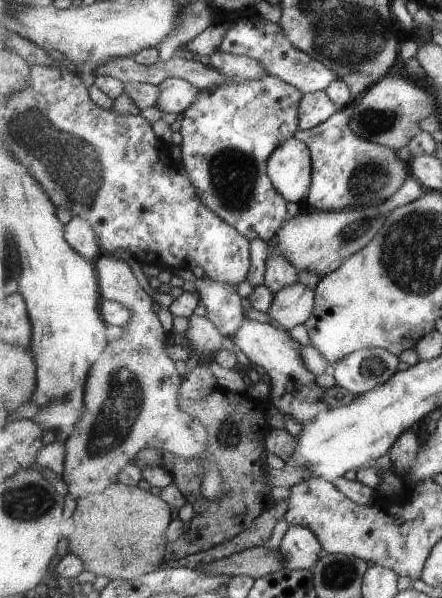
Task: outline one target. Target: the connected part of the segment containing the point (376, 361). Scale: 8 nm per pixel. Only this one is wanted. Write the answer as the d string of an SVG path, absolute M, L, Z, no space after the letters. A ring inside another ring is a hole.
M361 348L340 359L332 369L336 385L356 396L387 383L399 367L398 355L383 348Z

